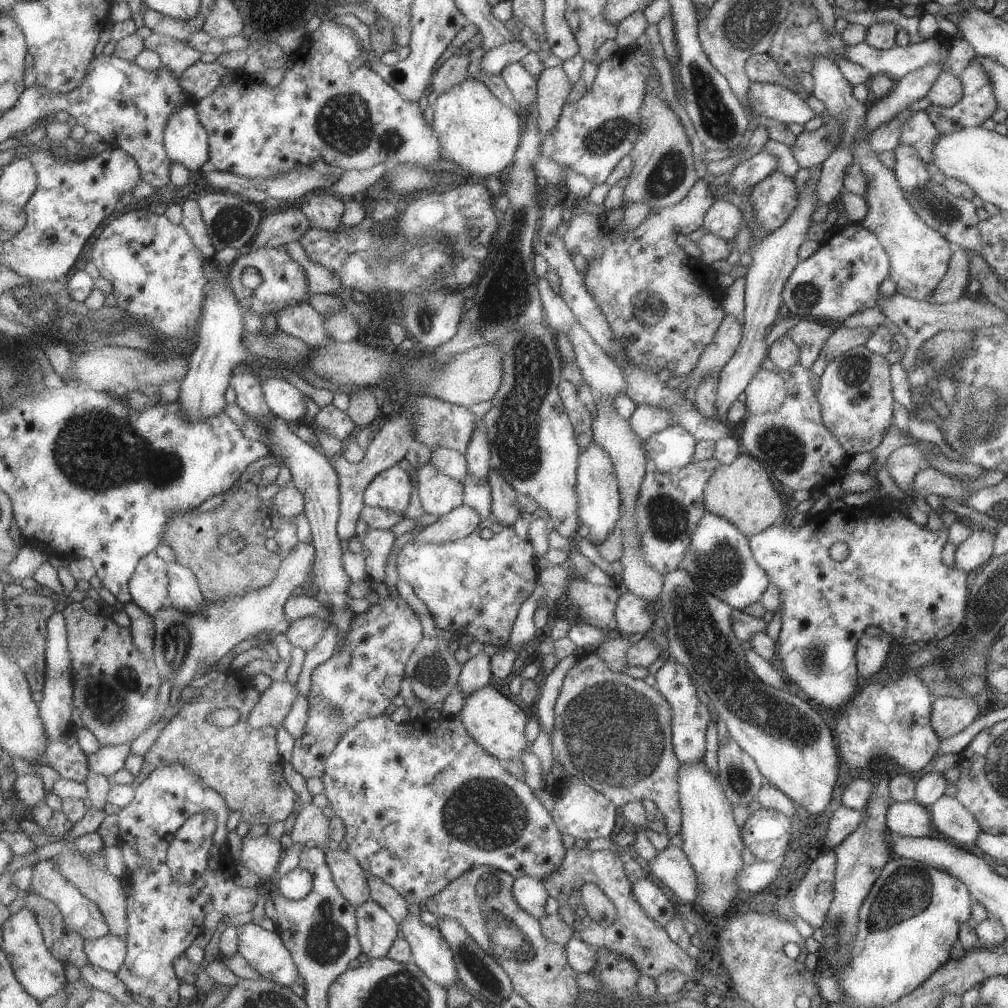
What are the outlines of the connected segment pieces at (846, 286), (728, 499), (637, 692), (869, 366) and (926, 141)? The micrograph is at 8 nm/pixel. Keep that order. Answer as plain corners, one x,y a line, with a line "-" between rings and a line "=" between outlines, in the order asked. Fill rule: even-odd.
850,223
845,227
837,228
837,231
828,238
825,244
820,243
819,250
807,260
801,260
794,268
794,272
784,285
782,298
788,310
788,315
798,318
812,318
824,320
834,327
842,326
843,319
852,316
855,312
862,312
866,308
874,307
880,296
880,283
886,280
890,274
890,261
886,250
878,242
878,238
862,228
860,223
=
749,453
738,455
731,465
719,464
715,467
704,490
707,512
718,514
729,520
747,537
760,534
762,530
770,528
780,518
784,502
778,491
774,489
769,473
765,465
=
590,651
582,655
578,664
570,670
556,712
558,724
553,738
555,755
570,774
581,778
615,805
624,806
632,800
652,800
664,814
666,834
672,838
681,833
682,814
678,790
681,762
672,742
672,708
662,692
647,684
644,679
614,672
596,651
=
866,345
857,346
829,361
822,376
819,376
818,400
821,404
824,426
838,438
848,455
874,451
894,424
892,404
894,397
891,385
891,366
885,354
868,350
=
925,111
913,112
912,116
902,126
901,144
910,144
919,151
920,158
928,164
934,164
932,148
936,144
936,138
940,136
939,130
926,116

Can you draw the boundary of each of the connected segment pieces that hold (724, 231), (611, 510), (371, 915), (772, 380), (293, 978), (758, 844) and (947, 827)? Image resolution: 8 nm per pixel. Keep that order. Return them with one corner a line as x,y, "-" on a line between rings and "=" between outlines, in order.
720,197
704,215
703,228
709,233
716,234
718,238
731,241
740,230
742,213
740,208
=
598,443
590,444
588,448
583,449
578,483
580,502
582,502
580,516
583,524
590,528
588,537
592,538
596,545
602,544
610,536
610,532
620,518
622,497
618,496
618,482
616,482
614,463
611,456
608,456
608,452
=
374,899
357,907
357,910
363,952
369,959
388,958
399,939
401,924
383,904
=
762,367
746,387
745,394
750,414
764,414
780,408
788,396
788,390
781,373
=
258,923
242,925
239,931
239,952
264,978
287,987
298,982
300,969
279,931
264,928
=
761,808
749,813
741,835
757,861
782,860
792,840
791,819
774,809
=
946,794
930,805
930,814
933,827
959,846
974,843
982,831
972,812
968,812
957,798

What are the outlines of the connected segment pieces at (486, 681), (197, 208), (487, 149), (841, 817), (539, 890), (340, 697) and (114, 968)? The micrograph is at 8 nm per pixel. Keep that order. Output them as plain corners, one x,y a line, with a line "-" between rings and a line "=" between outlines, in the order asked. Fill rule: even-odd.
482,652
476,658
471,657
463,666
464,672
461,676
461,688
465,698
470,698
478,690
490,686
494,680
493,656
=
189,199
182,205
185,208
184,225
196,241
196,246
200,247
207,258
215,259
219,250
214,246
200,201
=
470,77
440,95
435,106
436,132
444,146
446,160
464,168
468,175
498,178
516,160
522,144
523,116
504,104
486,82
=
841,805
829,819
828,832
823,843
827,850
838,846
856,830
856,826
860,826
860,822
864,820
864,811
=
533,876
517,878
515,893
520,906
523,906
532,916
541,919
548,914
546,906
550,900
550,892
546,888
545,879
=
384,598
366,614
356,616
354,626
348,634
348,642
342,646
342,650
336,651
332,660
324,661
314,672
314,688
309,698
312,708
308,730
300,740
296,740
291,758
294,767
303,777
323,779
332,755
348,731
365,720
386,715
386,710
402,692
402,682
407,678
408,662
412,660
422,640
424,640
422,618
406,598
=
110,933
99,939
87,939
86,950
92,964
115,973
127,963
129,940

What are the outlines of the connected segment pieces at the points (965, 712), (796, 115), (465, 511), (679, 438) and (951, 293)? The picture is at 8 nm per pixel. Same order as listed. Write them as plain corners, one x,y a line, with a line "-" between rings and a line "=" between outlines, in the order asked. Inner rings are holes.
964,693
962,698
942,697
932,703
932,728
936,730
940,740
952,738
964,728
968,728
972,721
983,711
981,699
=
752,82
746,104
754,114
764,115
770,120
779,120
785,125
790,122
804,125
816,116
806,101
785,86
=
464,505
415,535
414,542
434,542
436,544
454,542
473,535
483,522
484,518
480,512
470,505
=
672,425
662,432
654,432
643,443
643,449
650,458
650,467
666,474
676,472
692,462
698,440
686,428
=
960,246
954,247
949,262
949,268
932,292
932,297
927,301
932,304
948,304
960,297
967,295
966,290
969,285
970,260
968,260
967,250

